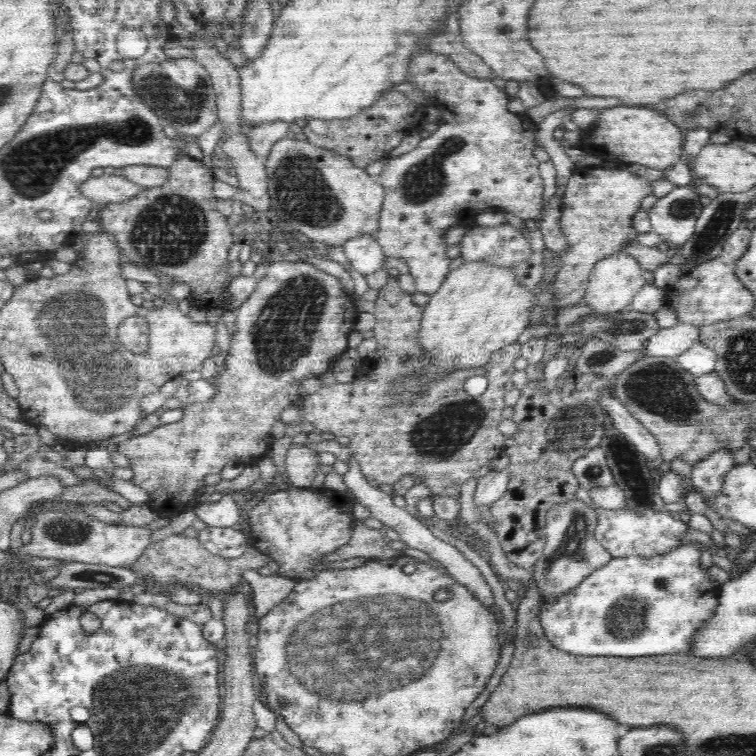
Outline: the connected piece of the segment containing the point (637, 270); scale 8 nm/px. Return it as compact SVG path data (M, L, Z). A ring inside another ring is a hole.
M621 250L599 259L588 278L586 292L583 294L584 301L599 316L629 309L638 290L646 284L642 270L641 264L632 255Z

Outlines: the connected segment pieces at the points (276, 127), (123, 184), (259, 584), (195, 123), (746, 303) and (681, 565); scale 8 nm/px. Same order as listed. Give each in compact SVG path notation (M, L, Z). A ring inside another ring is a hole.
M266 122L266 124L254 126L253 129L245 131L250 151L258 158L264 156L265 160L274 147L274 143L286 137L289 126L288 122Z
M116 173L90 178L81 186L81 193L97 203L118 204L134 198L143 188Z
M245 570L242 576L252 588L252 600L254 601L254 608L256 608L256 621L260 620L279 602L282 602L298 584L296 579L281 577L276 574L263 576L254 570Z
M178 57L159 63L138 63L131 76L137 95L159 116L163 126L172 126L181 136L197 138L219 116L212 79L194 59Z
M745 212L740 227L726 239L722 252L715 259L699 263L696 268L689 268L676 284L667 289L666 304L674 308L678 322L701 327L720 321L730 322L733 318L748 315L754 310L754 296L734 273L739 258L748 250L752 238L744 214Z
M690 541L679 544L677 547L672 547L669 551L662 554L643 556L643 555L626 555L622 558L611 558L610 562L602 568L594 570L589 577L586 577L576 589L570 590L552 604L543 604L541 606L541 627L545 630L546 639L560 650L569 654L581 656L644 656L653 657L660 654L688 652L692 649L695 635L699 632L712 616L714 610L718 606L718 590L722 585L714 585L708 576L706 576L706 568L700 566L700 551Z

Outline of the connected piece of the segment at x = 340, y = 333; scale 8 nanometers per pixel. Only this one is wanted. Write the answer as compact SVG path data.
M272 261L267 262L266 276L257 282L257 288L252 292L252 295L244 302L235 312L235 331L231 334L230 344L228 347L228 358L225 358L226 368L222 370L222 374L216 380L216 394L206 401L198 402L188 399L188 402L183 406L183 417L180 421L161 424L155 429L142 436L133 436L117 446L118 452L121 452L130 460L132 464L132 472L134 476L131 481L139 486L140 489L147 492L149 498L147 505L160 517L173 517L180 512L188 511L188 506L192 506L192 502L198 496L198 490L204 486L204 478L208 474L219 474L224 466L236 463L243 465L255 464L267 452L270 444L270 431L273 426L280 420L280 413L284 408L297 404L295 397L294 384L308 377L318 377L320 374L328 371L330 368L330 358L342 355L348 347L348 336L350 332L355 330L355 322L358 316L358 309L354 304L350 294L342 290L340 280L336 276L332 276L307 261Z

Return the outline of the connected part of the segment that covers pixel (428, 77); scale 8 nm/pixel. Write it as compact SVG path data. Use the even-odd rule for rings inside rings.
M428 49L412 56L405 81L420 87L430 105L444 111L445 120L439 122L437 130L423 138L417 148L408 154L391 158L382 173L374 177L385 191L375 240L386 257L405 260L415 280L416 291L431 296L442 286L450 270L451 259L446 256L445 235L452 224L460 224L460 220L464 220L468 214L488 212L492 206L504 208L504 212L524 221L535 221L542 209L544 186L540 163L532 156L532 148L536 145L535 132L526 130L527 117L508 110L510 96L494 82L472 78L444 54L436 54Z

